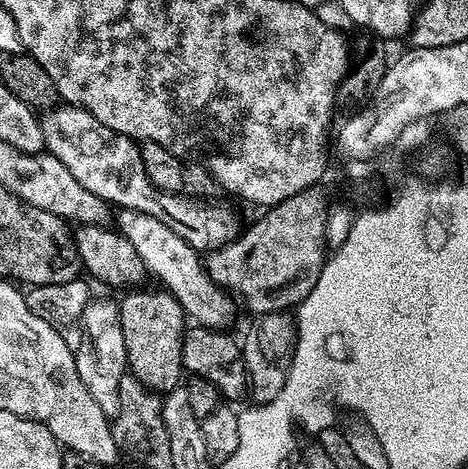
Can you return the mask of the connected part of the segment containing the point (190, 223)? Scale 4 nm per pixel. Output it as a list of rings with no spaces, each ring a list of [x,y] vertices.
[[[56,105],[44,115],[47,115],[41,119],[44,148],[57,157],[89,193],[97,193],[107,204],[124,211],[140,211],[157,217],[157,221],[169,225],[177,237],[200,253],[210,253],[236,238],[235,215],[229,208],[210,207],[207,203],[186,199],[186,194],[156,189],[145,173],[140,144],[136,140],[101,125],[101,121],[83,107]]]

